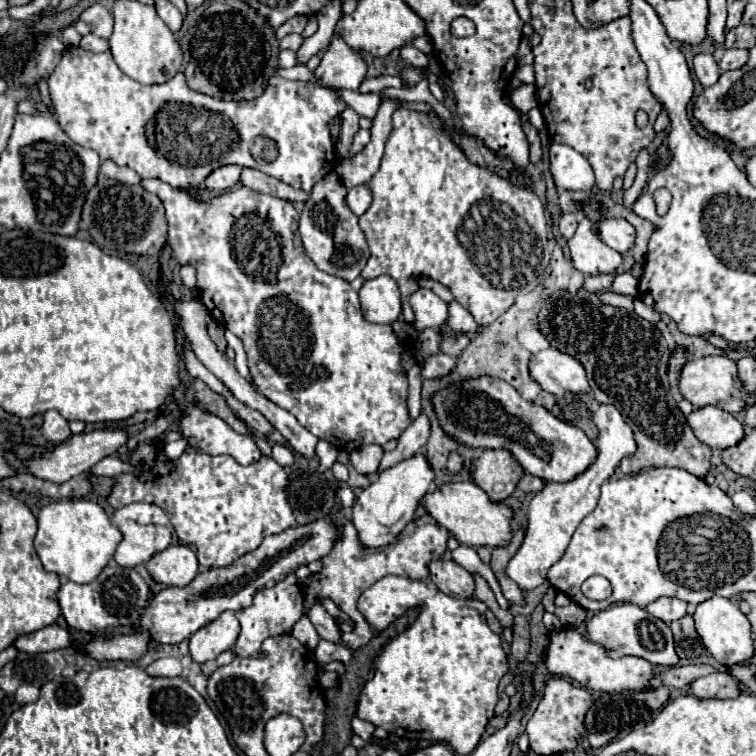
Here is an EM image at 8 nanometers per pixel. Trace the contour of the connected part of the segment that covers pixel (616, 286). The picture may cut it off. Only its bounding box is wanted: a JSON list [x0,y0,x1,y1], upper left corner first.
[610,271,638,297]

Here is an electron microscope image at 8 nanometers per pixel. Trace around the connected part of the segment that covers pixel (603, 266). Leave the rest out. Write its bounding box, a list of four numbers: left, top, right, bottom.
[568,219,622,275]

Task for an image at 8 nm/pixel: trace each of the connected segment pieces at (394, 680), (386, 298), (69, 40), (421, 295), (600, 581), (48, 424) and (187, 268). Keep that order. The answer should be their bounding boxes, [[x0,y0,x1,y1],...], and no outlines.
[[358,577,510,755],[358,275,402,323],[62,24,81,47],[410,289,448,333],[582,575,612,601],[42,411,72,443],[180,264,197,298]]

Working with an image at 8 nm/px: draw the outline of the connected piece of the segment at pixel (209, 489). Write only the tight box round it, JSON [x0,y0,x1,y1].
[108,443,298,567]

